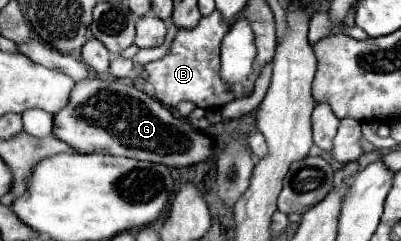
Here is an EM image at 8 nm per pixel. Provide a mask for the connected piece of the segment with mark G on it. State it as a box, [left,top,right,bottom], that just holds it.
[53,79,211,167]

